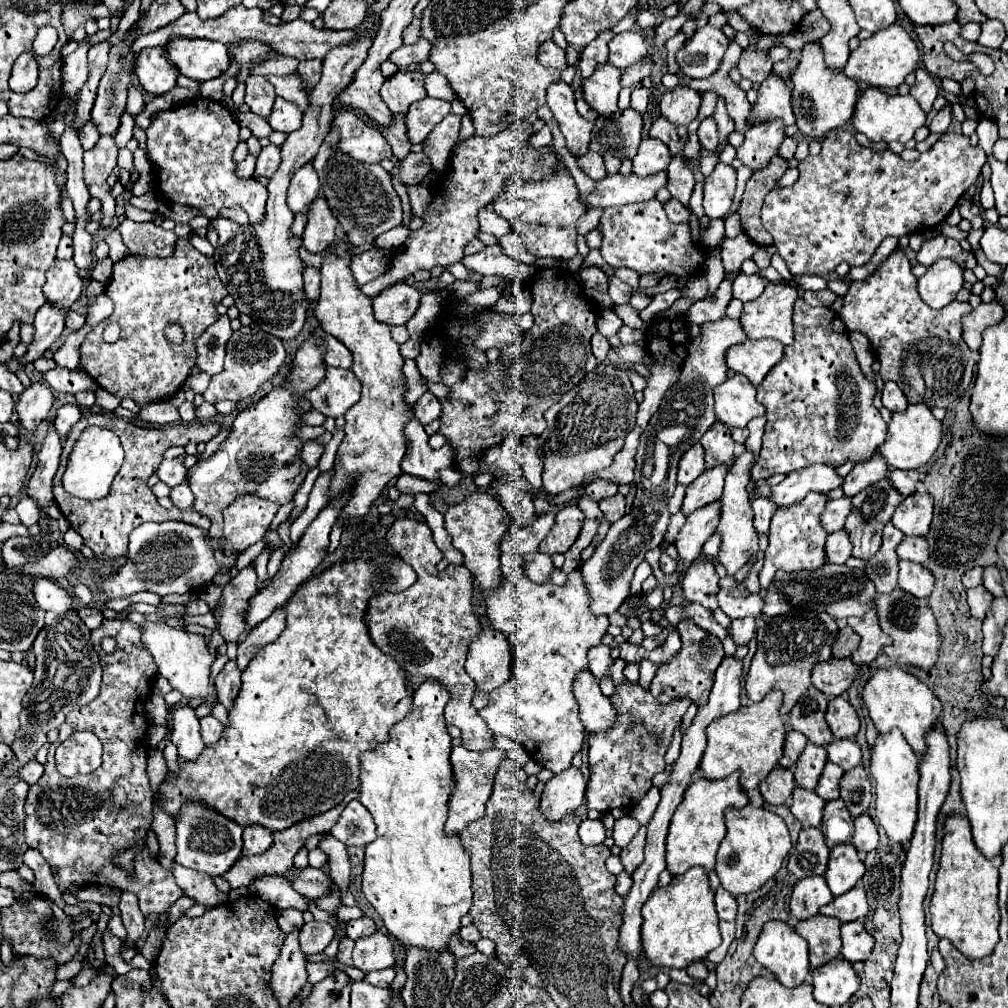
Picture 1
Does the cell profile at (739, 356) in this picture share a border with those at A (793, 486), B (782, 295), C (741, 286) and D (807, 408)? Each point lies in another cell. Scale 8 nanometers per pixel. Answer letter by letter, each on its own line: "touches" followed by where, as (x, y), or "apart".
A: apart
B: touches (767, 337)
C: apart
D: touches (772, 366)

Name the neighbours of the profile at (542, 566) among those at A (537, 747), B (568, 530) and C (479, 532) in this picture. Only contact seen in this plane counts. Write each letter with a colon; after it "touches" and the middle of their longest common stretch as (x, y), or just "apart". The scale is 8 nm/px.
A: touches (527, 574)
B: touches (545, 553)
C: apart

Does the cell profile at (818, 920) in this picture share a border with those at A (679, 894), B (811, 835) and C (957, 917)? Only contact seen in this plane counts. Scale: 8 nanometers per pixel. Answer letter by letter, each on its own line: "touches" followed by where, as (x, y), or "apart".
A: apart
B: apart
C: apart

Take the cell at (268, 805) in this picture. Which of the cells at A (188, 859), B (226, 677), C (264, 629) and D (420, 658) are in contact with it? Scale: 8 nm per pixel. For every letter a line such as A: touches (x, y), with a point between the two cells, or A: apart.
A: touches (209, 806)
B: touches (237, 693)
C: touches (270, 642)
D: touches (394, 593)

